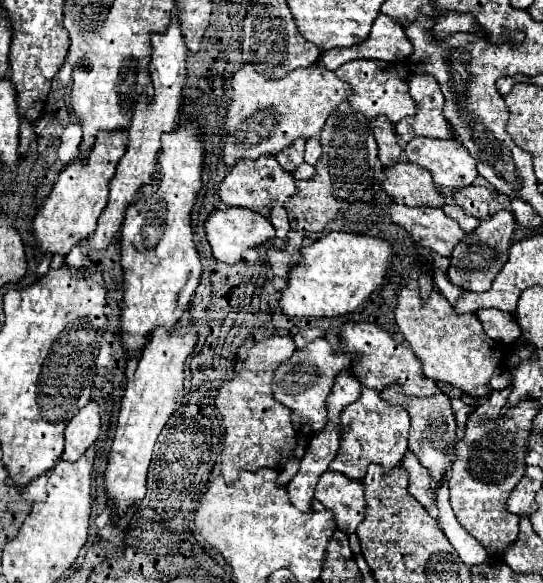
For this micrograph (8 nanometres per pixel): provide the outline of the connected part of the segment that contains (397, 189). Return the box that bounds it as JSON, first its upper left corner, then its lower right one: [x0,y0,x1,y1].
[382,162,446,206]

